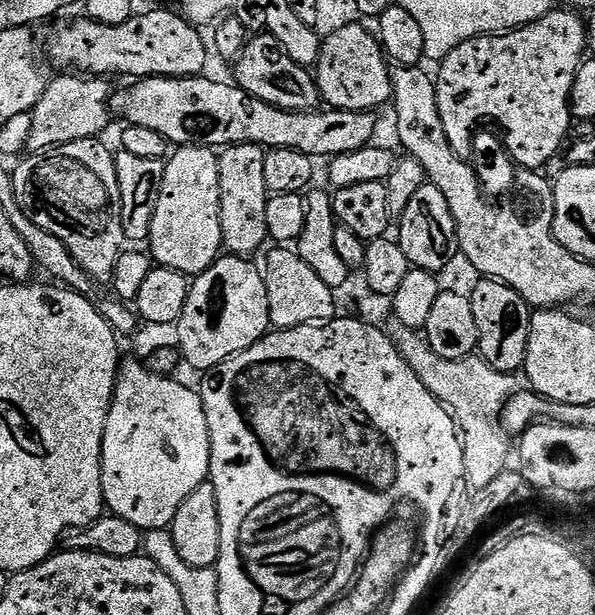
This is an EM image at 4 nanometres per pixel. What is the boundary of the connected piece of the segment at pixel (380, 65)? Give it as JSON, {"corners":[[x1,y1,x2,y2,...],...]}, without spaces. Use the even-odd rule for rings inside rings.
{"corners":[[340,26,333,32,329,38,325,37,320,43,320,58,316,61,314,67,314,77,316,79,316,87,320,90,321,99,333,110,358,110,361,112,379,111,379,106,389,105,392,102,392,70,390,69,389,59,384,53,383,46,380,45,379,37,375,33,372,34,364,26]]}

